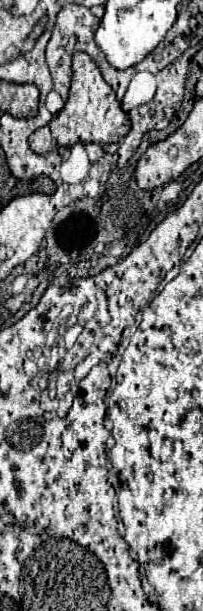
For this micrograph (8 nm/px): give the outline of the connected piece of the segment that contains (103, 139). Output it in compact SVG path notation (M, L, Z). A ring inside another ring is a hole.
M79 53L73 59L73 81L71 81L71 93L69 99L65 103L65 107L53 117L53 121L49 125L43 127L43 135L39 135L37 139L41 139L41 143L37 143L37 153L49 153L49 147L67 147L73 143L113 143L119 141L131 127L131 119L129 115L121 109L121 101L115 97L115 91L105 83L105 79L101 77L99 67L95 67L95 61L87 55L87 53Z

